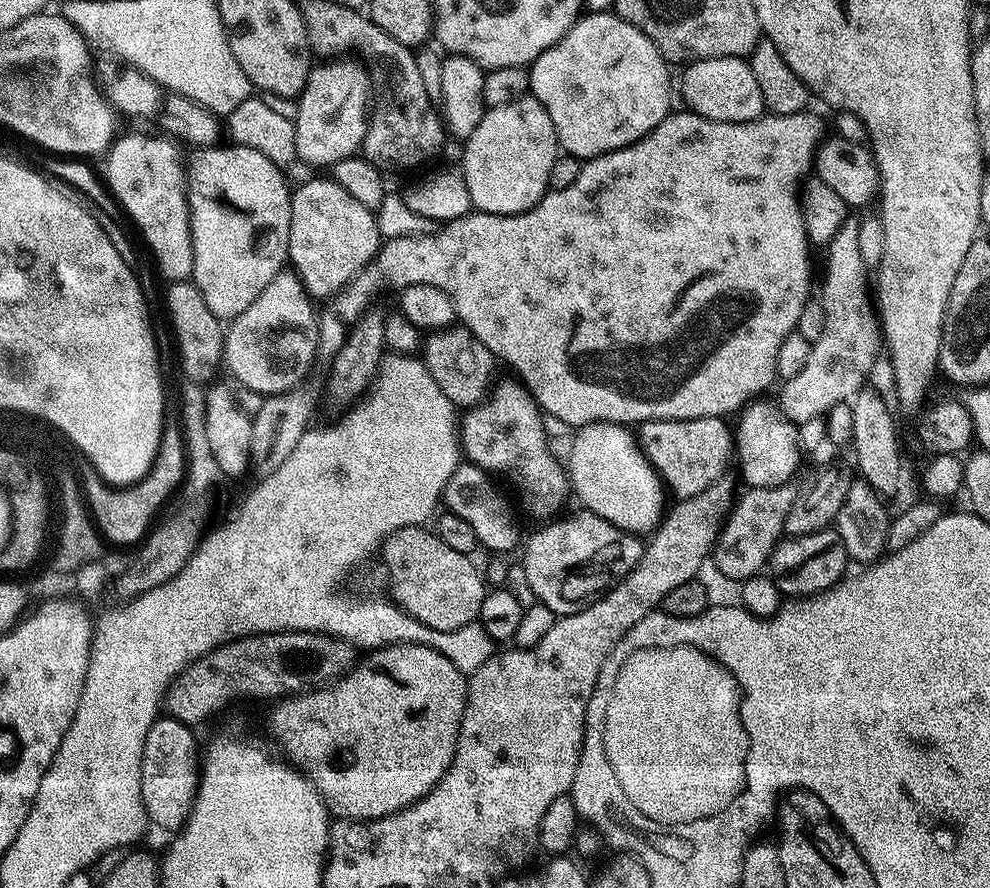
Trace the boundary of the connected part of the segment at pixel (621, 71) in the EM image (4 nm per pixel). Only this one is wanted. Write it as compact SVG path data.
M615 11L588 12L550 50L538 54L530 65L528 87L531 95L550 114L554 122L557 145L567 155L583 162L622 146L638 142L670 115L674 80L668 77L670 65L640 28L626 22Z

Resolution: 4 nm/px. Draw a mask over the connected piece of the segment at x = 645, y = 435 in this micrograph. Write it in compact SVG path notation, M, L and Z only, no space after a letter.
M722 416L710 418L694 418L693 420L645 420L638 428L638 443L644 456L652 463L652 468L660 475L664 487L673 492L676 500L689 500L702 490L706 490L729 471L728 460L734 456L734 436L730 431L729 421Z

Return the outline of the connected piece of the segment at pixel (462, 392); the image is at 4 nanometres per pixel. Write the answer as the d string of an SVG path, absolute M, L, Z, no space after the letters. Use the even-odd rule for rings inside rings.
M453 326L431 333L423 341L422 359L424 365L428 368L429 381L436 384L438 390L442 390L442 394L446 394L446 398L450 398L450 402L455 404L457 409L475 408L487 400L488 393L494 384L494 377L497 375L495 372L496 368L498 369L498 361L495 356L490 354L490 350L486 350L486 346L482 346L482 342L478 342L478 338L474 338L474 334L470 334L468 328Z

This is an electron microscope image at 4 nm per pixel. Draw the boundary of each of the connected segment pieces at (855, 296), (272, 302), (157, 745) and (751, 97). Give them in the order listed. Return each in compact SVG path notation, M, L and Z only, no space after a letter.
M850 214L842 222L842 226L838 226L838 234L834 234L834 238L830 238L830 242L826 246L828 265L824 268L824 285L821 286L820 293L818 293L818 299L824 305L826 314L822 334L818 334L818 338L812 341L810 359L806 361L806 367L796 377L783 381L779 385L779 388L781 387L780 400L778 399L780 412L797 426L802 422L810 422L810 418L827 416L828 411L834 406L849 403L856 393L869 383L868 375L871 374L872 367L876 364L876 354L879 350L881 353L882 350L882 328L878 323L873 301L870 299L870 268L865 264L858 247L859 225L860 220Z
M284 269L229 323L225 331L223 365L258 396L276 396L301 387L318 358L319 317L314 302L296 273Z
M164 714L150 726L146 746L142 746L142 802L153 825L160 828L183 828L192 812L192 803L200 789L202 756L196 752L196 736L189 725Z
M738 56L726 58L706 58L705 60L691 61L683 69L684 77L678 80L678 92L684 95L687 111L696 112L702 118L710 118L718 122L750 122L765 115L766 109L762 102L762 89L754 79L754 70L747 59Z

